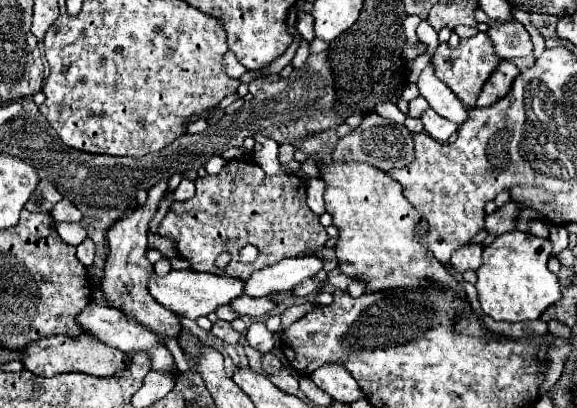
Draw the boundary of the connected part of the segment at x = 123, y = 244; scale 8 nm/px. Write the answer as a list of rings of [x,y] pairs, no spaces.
[[[167,180],[159,182],[157,186],[153,186],[149,190],[149,198],[147,198],[143,208],[133,210],[131,214],[123,216],[121,220],[117,220],[109,228],[109,232],[107,232],[109,256],[107,256],[107,264],[105,264],[103,280],[101,280],[101,290],[103,290],[103,296],[109,302],[109,306],[119,308],[121,312],[133,316],[139,324],[143,324],[145,328],[155,332],[159,336],[159,340],[163,340],[163,344],[165,344],[167,338],[177,338],[179,336],[181,322],[173,312],[169,312],[159,302],[155,302],[153,296],[147,292],[147,278],[153,274],[153,266],[147,260],[145,252],[147,252],[149,220],[155,216],[155,210],[159,206],[165,190],[167,190]]]

